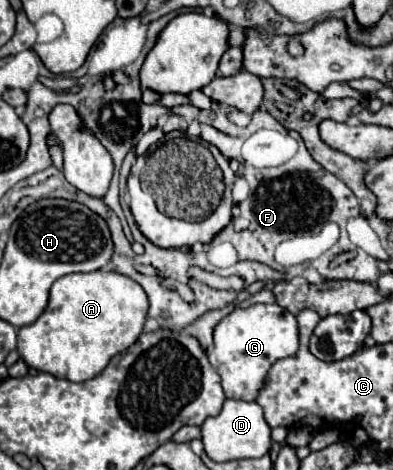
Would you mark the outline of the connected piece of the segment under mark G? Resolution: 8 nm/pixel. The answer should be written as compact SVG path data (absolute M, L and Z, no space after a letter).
M256 304L246 310L234 310L214 330L214 348L208 352L210 364L222 376L226 398L254 400L268 368L286 356L298 352L298 324L296 318L278 304Z

